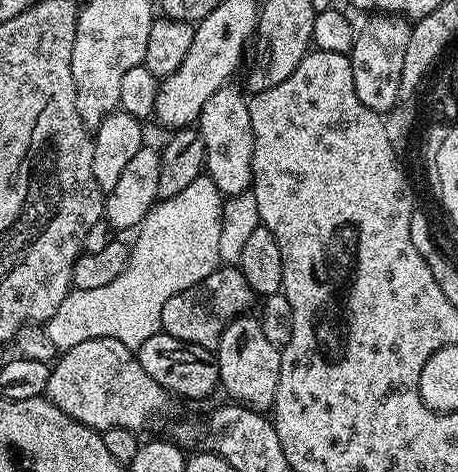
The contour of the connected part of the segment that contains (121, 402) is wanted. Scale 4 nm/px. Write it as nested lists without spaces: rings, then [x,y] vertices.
[[[91,338],[87,342],[79,342],[79,346],[64,349],[56,357],[55,363],[49,369],[49,381],[45,387],[48,400],[63,414],[67,414],[75,422],[96,432],[106,432],[112,428],[126,428],[140,433],[141,428],[148,426],[152,420],[157,420],[169,408],[170,393],[165,391],[143,366],[135,355],[134,349],[123,346],[123,342],[115,342],[115,338]]]

